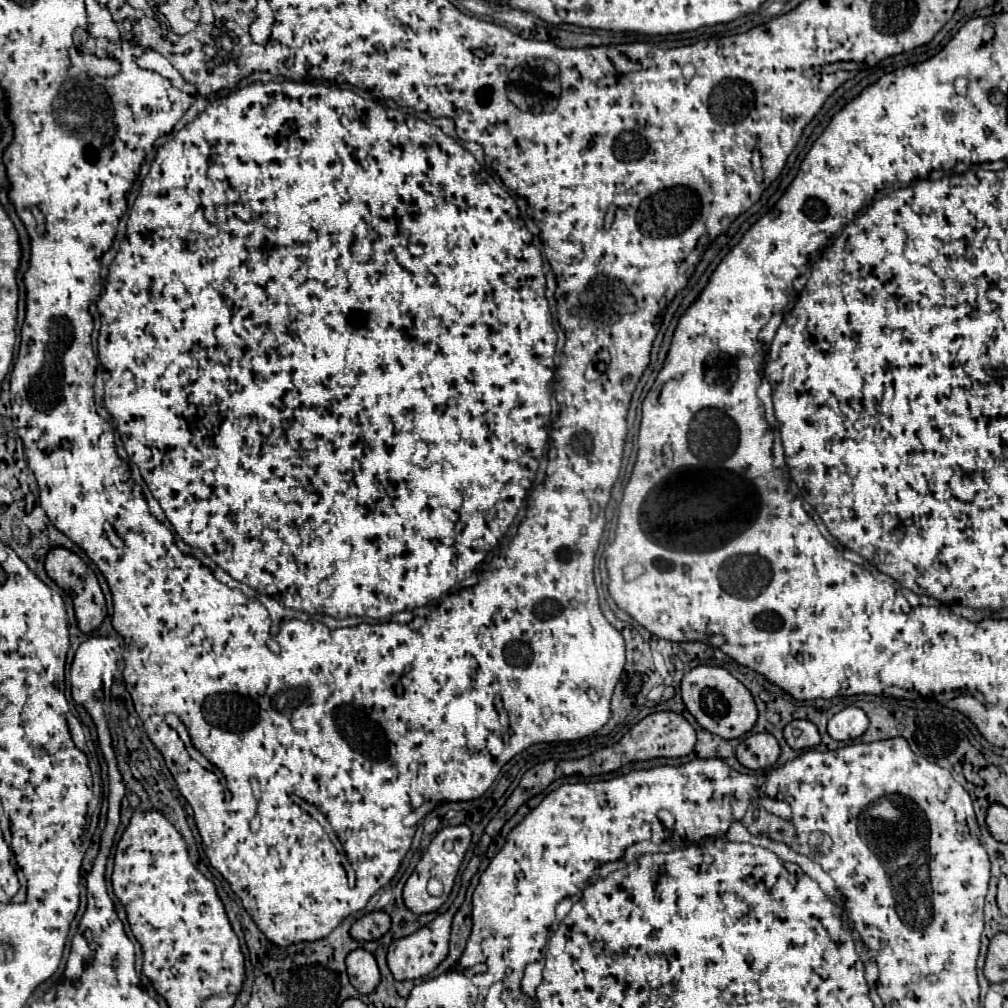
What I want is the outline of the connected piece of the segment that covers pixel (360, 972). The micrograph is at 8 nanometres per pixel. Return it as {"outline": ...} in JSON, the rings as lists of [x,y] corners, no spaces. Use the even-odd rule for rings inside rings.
{"outline":[[[366,949],[352,951],[346,957],[346,967],[348,967],[350,983],[360,993],[372,993],[376,989],[376,985],[380,983],[380,971],[378,971],[376,959]]]}

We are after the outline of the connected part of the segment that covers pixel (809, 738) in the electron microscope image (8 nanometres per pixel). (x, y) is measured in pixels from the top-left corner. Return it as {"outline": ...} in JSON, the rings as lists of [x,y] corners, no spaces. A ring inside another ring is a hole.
{"outline":[[[792,721],[784,727],[784,739],[792,749],[804,751],[820,743],[820,733],[810,721]]]}

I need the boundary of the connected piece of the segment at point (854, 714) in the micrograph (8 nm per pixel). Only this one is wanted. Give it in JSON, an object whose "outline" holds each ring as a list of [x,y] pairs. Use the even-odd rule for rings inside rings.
{"outline":[[[846,707],[828,721],[828,735],[836,741],[852,741],[868,729],[868,717],[858,707]]]}

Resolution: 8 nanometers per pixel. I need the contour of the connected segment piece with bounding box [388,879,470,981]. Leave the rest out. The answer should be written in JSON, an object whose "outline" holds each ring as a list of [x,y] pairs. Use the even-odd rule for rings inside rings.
{"outline":[[[469,880],[462,881],[462,889],[456,897],[456,901],[450,905],[450,909],[442,915],[438,915],[434,921],[430,921],[428,925],[424,925],[422,929],[418,929],[416,933],[396,939],[390,949],[388,949],[388,967],[394,975],[394,979],[398,981],[406,981],[406,979],[418,979],[424,977],[428,973],[432,973],[448,955],[448,939],[450,939],[450,925],[452,925],[452,917],[458,911],[460,903],[463,903],[466,896],[466,888],[469,885]]]}

